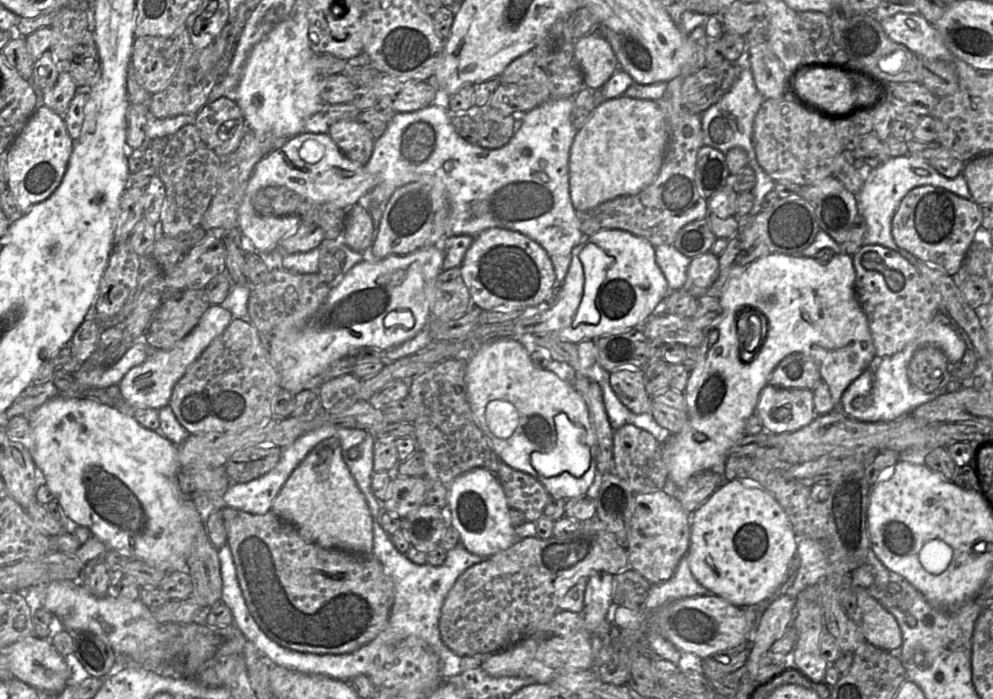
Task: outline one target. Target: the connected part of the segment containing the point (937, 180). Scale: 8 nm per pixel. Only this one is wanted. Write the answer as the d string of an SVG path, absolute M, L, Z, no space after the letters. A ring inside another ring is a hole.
M909 154L906 156L891 157L885 164L872 169L865 180L861 192L857 196L859 214L866 219L867 223L863 245L877 244L894 250L915 266L919 259L895 243L891 232L892 220L897 208L907 193L916 187L925 185L941 187L962 198L972 200L963 173L950 179L941 175L928 161L921 157Z

